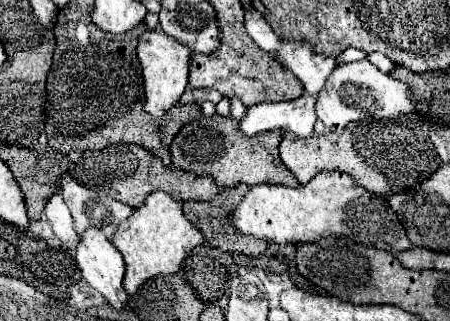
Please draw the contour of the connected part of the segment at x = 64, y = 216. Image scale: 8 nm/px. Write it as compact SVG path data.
M57 189L57 193L51 197L51 201L45 205L45 213L47 213L47 219L51 221L51 227L55 231L57 237L61 239L71 239L73 245L75 245L75 229L73 229L73 219L71 219L71 213L67 211L67 205L63 203L63 197L61 197L61 189Z

